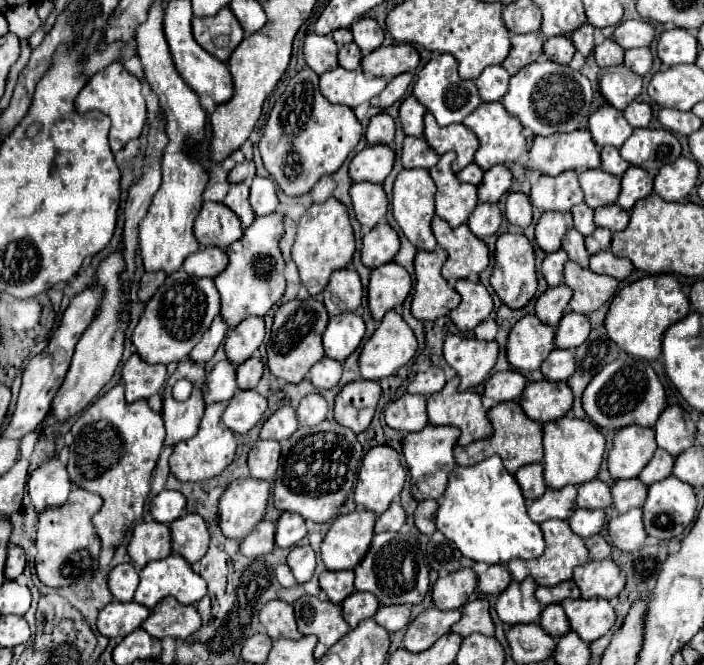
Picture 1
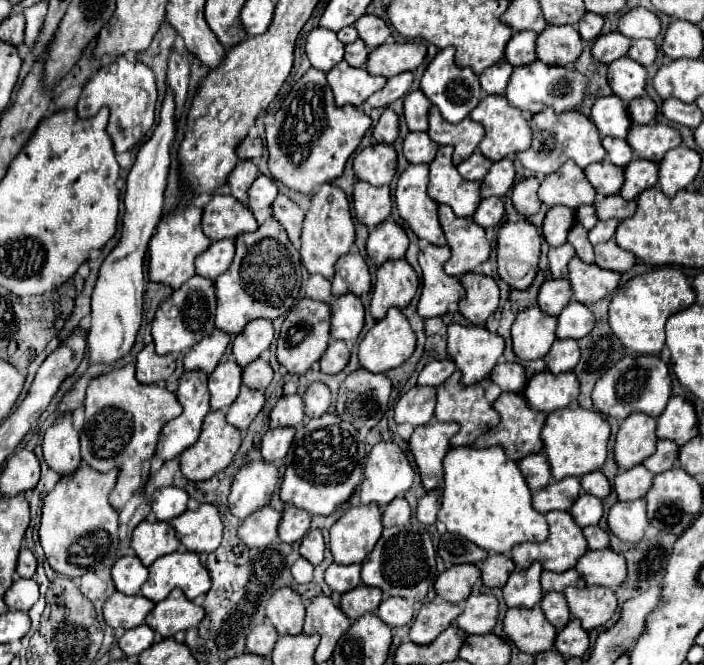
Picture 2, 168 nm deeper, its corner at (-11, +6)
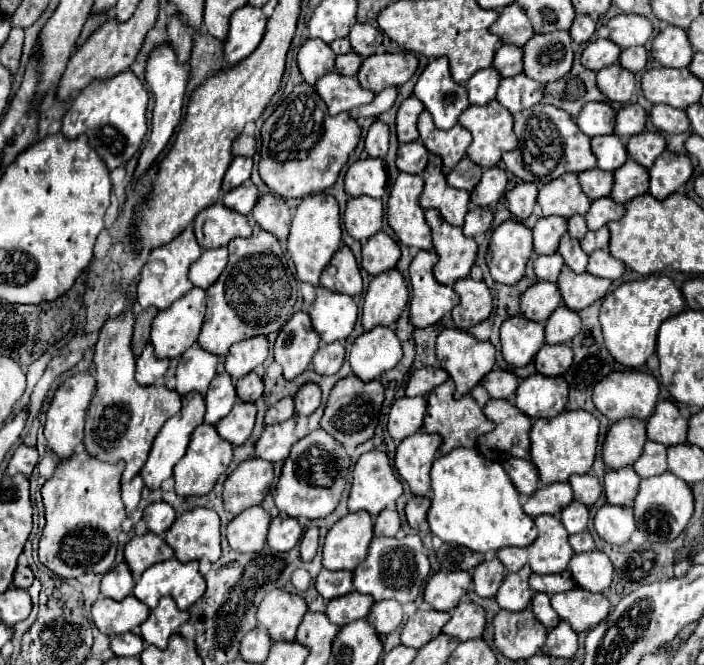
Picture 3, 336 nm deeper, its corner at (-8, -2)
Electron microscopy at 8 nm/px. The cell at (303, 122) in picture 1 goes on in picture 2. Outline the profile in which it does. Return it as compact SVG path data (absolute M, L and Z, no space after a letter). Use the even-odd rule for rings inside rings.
M309 68L303 78L299 78L293 86L293 90L287 94L285 102L275 114L275 122L265 126L267 134L267 150L269 150L269 172L273 178L283 182L289 190L313 194L319 186L325 182L333 182L343 174L343 168L349 160L349 156L357 150L361 138L371 128L371 118L363 112L359 106L335 106L333 102L333 90L327 84L325 72L317 68Z

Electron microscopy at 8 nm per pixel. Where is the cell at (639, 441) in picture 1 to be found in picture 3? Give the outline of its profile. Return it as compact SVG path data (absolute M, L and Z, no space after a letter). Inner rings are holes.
M622 418L610 424L602 442L602 462L610 470L632 466L646 442L646 422L640 418Z

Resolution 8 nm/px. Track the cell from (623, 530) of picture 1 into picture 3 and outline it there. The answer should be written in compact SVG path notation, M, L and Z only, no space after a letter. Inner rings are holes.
M604 504L594 516L594 528L598 536L610 544L628 542L630 534L636 530L636 522L632 518L632 508Z

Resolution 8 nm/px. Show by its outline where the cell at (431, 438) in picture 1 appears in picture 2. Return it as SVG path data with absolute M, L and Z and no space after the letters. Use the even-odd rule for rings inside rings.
M457 422L423 424L415 428L409 448L421 474L423 488L427 492L443 484L443 458L451 450L451 438L459 432Z

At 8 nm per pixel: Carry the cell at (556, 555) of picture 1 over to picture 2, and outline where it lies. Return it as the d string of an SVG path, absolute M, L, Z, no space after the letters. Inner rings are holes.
M547 512L545 514L547 524L549 524L549 538L543 544L523 544L523 546L515 546L511 558L517 564L517 568L527 570L533 562L541 562L545 570L551 572L567 572L571 568L575 568L577 560L589 550L587 540L583 536L583 528L577 526L577 522L571 518L569 512Z

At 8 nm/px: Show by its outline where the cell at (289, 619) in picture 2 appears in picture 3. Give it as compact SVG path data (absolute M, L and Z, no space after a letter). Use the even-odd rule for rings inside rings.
M272 590L260 602L256 618L268 630L272 640L294 640L306 612L306 602L298 594Z

